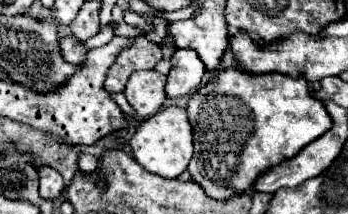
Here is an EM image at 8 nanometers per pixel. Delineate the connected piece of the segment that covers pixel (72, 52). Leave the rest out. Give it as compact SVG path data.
M65 37L65 39L59 41L59 45L61 45L61 55L63 55L65 61L69 61L69 63L73 63L73 65L79 65L79 63L83 61L85 51L87 51L87 49L83 47L83 43L79 43L79 41L71 39L71 37Z

